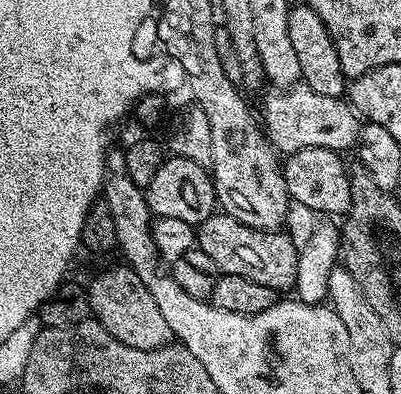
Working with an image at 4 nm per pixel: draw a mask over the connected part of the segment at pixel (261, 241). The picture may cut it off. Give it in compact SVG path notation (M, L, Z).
M214 214L196 225L195 244L203 250L203 254L207 254L207 258L211 258L211 262L215 262L218 273L246 276L274 290L292 289L297 283L299 248L296 243L293 245L285 230L264 232L241 224L231 215Z

